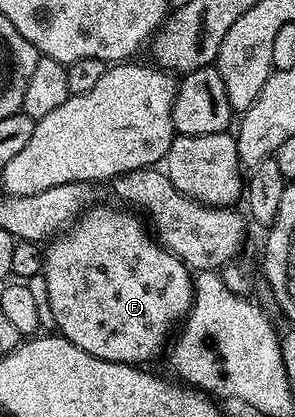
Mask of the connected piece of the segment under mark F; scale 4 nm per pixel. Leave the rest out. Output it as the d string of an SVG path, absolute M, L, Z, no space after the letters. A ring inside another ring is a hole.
M98 205L95 209L93 207L87 208L66 232L58 234L45 246L40 275L46 281L48 287L48 303L54 320L53 328L61 336L66 337L72 343L76 343L76 347L80 347L80 351L88 351L88 355L96 355L96 359L104 359L112 363L124 363L125 365L138 365L139 363L146 363L142 361L152 360L162 348L164 348L163 350L167 348L176 326L189 313L194 302L194 277L191 269L182 260L176 255L172 255L164 246L158 244L144 221L144 226L142 226L142 221L138 218L141 216L137 212L126 207L118 208L122 209L113 209L110 205Z

